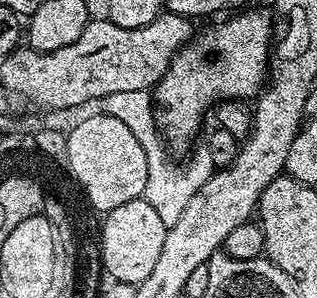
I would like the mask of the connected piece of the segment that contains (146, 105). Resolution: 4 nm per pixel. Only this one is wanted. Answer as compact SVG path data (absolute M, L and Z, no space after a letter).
M140 89L139 91L115 91L115 95L102 97L99 102L100 112L111 115L119 119L119 123L124 123L130 129L131 135L139 139L139 143L145 148L147 155L147 187L145 188L144 201L151 203L163 219L165 226L171 226L179 220L179 215L191 203L195 191L207 183L207 179L215 172L211 163L211 154L203 147L197 147L192 150L193 158L186 165L176 165L169 156L170 150L163 144L163 138L157 131L157 119L155 116L155 102L149 89Z

